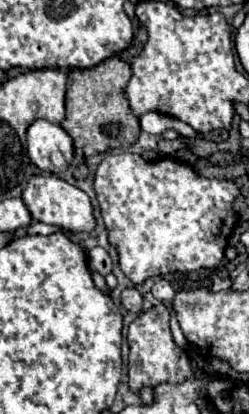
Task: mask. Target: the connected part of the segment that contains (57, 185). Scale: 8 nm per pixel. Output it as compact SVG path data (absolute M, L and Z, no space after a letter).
M42 174L30 176L30 180L22 192L22 200L32 214L32 220L36 220L36 222L54 224L54 226L60 226L60 228L72 230L72 232L90 232L94 228L90 198L86 196L86 192L68 184L62 178L42 176Z

